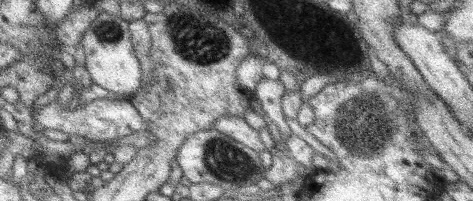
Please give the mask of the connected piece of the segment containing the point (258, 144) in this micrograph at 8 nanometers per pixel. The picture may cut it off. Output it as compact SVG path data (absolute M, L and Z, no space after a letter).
M233 116L222 117L211 126L211 130L233 141L242 143L245 147L257 153L266 150L259 137L259 131L252 130L243 118Z

